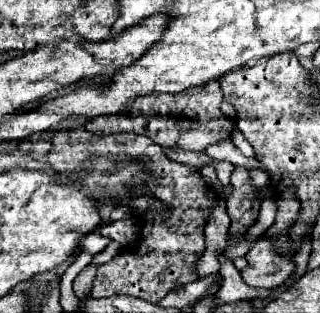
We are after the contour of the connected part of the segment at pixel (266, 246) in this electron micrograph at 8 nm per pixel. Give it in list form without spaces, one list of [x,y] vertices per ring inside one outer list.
[[[267,234],[255,240],[255,246],[245,258],[249,266],[241,272],[241,276],[249,286],[255,288],[277,288],[285,284],[295,272],[295,262],[279,254],[275,248],[275,238]]]

